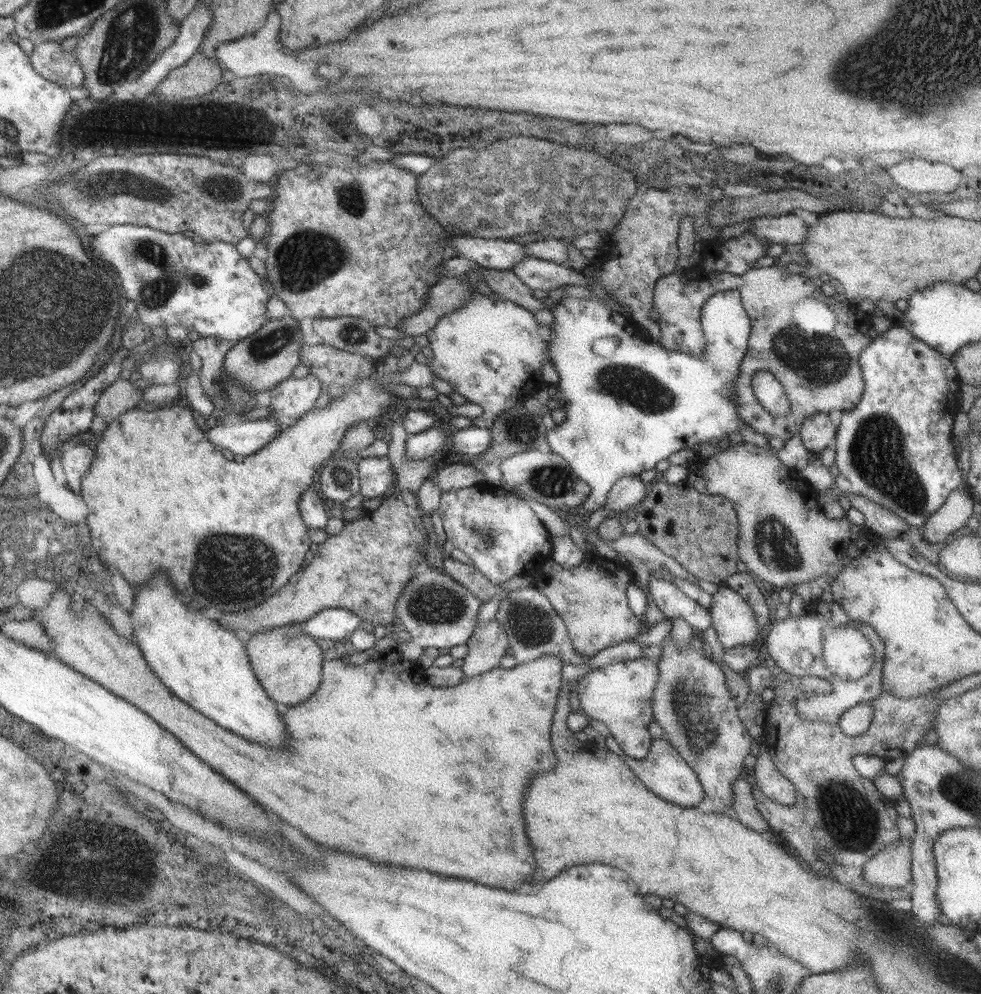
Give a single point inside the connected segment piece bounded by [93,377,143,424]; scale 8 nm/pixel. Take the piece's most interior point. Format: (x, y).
(120, 396)

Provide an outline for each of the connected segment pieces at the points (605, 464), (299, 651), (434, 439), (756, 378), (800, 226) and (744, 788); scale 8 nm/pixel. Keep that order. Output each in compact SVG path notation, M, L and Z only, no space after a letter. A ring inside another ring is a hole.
M735 290L715 292L715 294L712 294L705 303L703 303L700 310L700 322L705 326L707 335L703 357L695 357L680 352L669 352L658 342L648 340L645 334L643 334L641 330L642 327L639 326L639 324L621 316L621 314L615 311L612 311L603 303L602 299L595 300L591 298L572 298L562 296L556 302L555 306L551 308L554 320L549 324L549 327L551 327L551 342L549 342L549 346L547 346L547 353L549 353L549 359L551 359L551 364L557 371L559 378L557 384L555 384L557 385L557 394L553 396L551 395L551 399L557 401L558 409L565 412L566 418L561 424L556 424L555 429L546 431L545 441L547 442L547 445L549 445L550 452L561 456L567 462L567 465L571 467L571 471L575 473L575 476L579 477L579 480L583 480L584 483L588 484L590 492L580 505L581 508L584 508L589 513L603 508L607 492L609 492L613 483L617 482L619 478L635 474L639 475L643 471L654 468L657 462L668 459L671 454L679 450L687 448L691 451L698 451L700 445L706 444L709 440L713 440L713 438L721 439L723 436L729 436L729 434L737 434L737 432L740 432L740 427L744 424L744 421L738 418L738 413L735 409L735 376L737 376L739 362L741 362L743 358L746 358L751 323L747 313L742 307L740 294ZM607 336L615 336L615 338L619 339L619 343L616 345L614 351L605 357L593 353L591 350L593 342L595 342L597 338L607 338Z
M283 626L275 629L261 629L251 633L251 637L245 643L245 650L255 679L274 702L279 713L287 710L289 706L307 700L321 682L323 650L317 641L305 633L297 633L289 637Z
M432 427L417 434L407 434L405 455L413 461L433 457L436 452L441 451L445 446L447 438L440 427Z
M767 371L753 373L750 388L759 405L772 416L785 416L790 410L782 385Z
M787 213L779 216L755 218L747 231L751 231L753 235L761 239L767 239L770 243L801 244L807 234L807 225L797 216Z
M740 776L731 784L733 791L733 804L730 811L735 818L747 828L766 835L769 831L768 824L757 810L756 802L752 795L752 784L746 777Z

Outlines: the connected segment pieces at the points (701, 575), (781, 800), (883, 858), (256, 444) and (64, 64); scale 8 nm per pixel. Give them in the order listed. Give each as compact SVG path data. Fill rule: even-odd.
M658 480L648 485L645 496L635 506L634 522L638 527L637 534L649 539L657 549L673 557L689 574L697 579L722 585L724 580L736 571L738 519L731 502L723 496L701 494L686 481L669 484L667 481Z
M760 742L756 763L752 776L755 786L767 798L782 805L791 805L795 802L795 787L774 766L767 747Z
M905 838L899 844L889 844L875 852L867 864L863 864L863 881L871 888L908 888L910 874L911 842Z
M273 418L251 421L228 420L226 423L217 422L214 427L205 429L205 437L220 451L229 450L233 455L241 455L244 458L248 458L251 454L263 448L271 438L275 438L280 431L281 427L277 425L277 421Z
M59 42L37 43L29 60L39 76L59 86L68 90L78 90L83 84L83 69L75 59L74 51L61 49Z

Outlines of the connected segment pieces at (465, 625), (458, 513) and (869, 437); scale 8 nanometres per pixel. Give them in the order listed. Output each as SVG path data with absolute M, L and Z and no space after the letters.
M425 566L403 585L399 599L395 601L394 616L399 618L403 630L409 633L413 646L423 649L429 646L436 649L450 648L466 644L466 640L473 634L479 606L479 599L445 571Z
M486 483L440 494L438 508L449 547L464 552L473 566L498 587L512 576L536 573L549 563L551 539L533 510L502 486Z
M892 325L887 331L878 334L878 336L871 340L871 343L867 345L865 348L861 349L861 353L859 353L859 368L861 368L861 376L863 376L863 391L861 394L861 397L859 398L859 401L857 404L855 404L854 408L851 408L850 410L843 411L843 415L841 416L841 422L837 428L837 431L835 432L835 466L837 467L837 470L839 471L839 474L835 476L833 483L833 489L829 489L829 491L826 492L826 494L829 494L832 498L839 499L840 496L847 495L849 492L851 494L857 494L859 496L863 496L869 501L883 507L887 508L887 510L891 510L891 512L895 513L896 516L899 516L902 520L905 520L905 523L910 527L921 527L925 520L930 516L930 514L933 514L942 504L945 502L945 499L947 498L947 495L952 490L955 490L961 486L961 475L962 470L959 468L959 463L957 462L957 455L953 453L952 450L952 425L953 420L955 417L955 414L957 412L960 412L959 403L956 400L955 394L960 392L960 380L958 379L957 371L955 370L955 367L953 366L952 359L947 358L943 356L940 352L937 352L934 348L929 348L925 342L921 342L921 340L917 340L917 337L913 336L911 332L907 332L905 328L901 327L900 325Z

